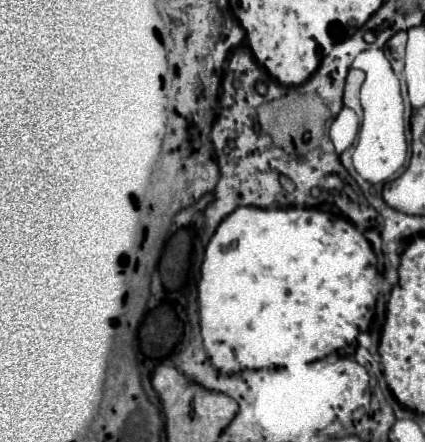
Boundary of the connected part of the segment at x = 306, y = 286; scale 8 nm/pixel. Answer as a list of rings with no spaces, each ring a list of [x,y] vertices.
[[[237,207],[221,221],[205,249],[199,281],[201,335],[211,363],[221,373],[323,359],[351,345],[361,331],[371,327],[375,301],[377,273],[371,243],[349,219],[333,221],[317,209]]]

